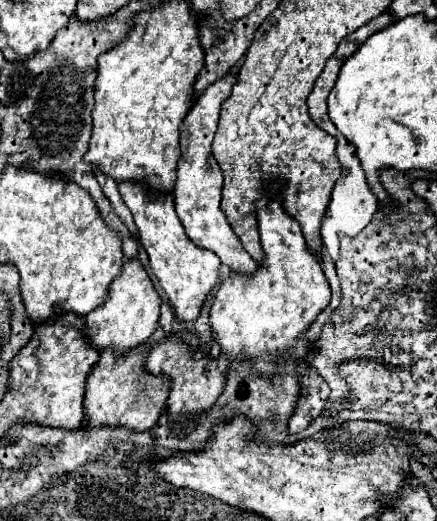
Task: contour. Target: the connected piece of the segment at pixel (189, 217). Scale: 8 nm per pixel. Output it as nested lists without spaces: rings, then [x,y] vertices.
[[[228,74],[222,80],[214,82],[210,88],[202,92],[202,96],[196,100],[188,116],[184,118],[180,126],[180,160],[176,168],[176,184],[174,184],[174,204],[178,218],[188,234],[188,238],[206,250],[212,250],[224,266],[230,268],[230,272],[252,276],[258,270],[258,264],[250,258],[250,254],[242,248],[240,238],[230,228],[222,208],[220,208],[220,192],[222,192],[222,170],[212,156],[212,140],[218,128],[218,116],[222,102],[230,96],[230,88],[234,86],[236,76]]]

